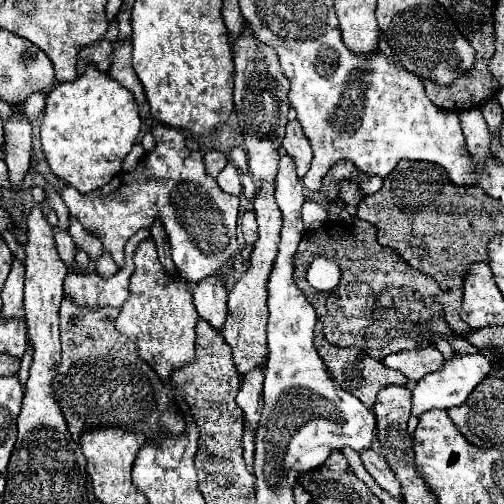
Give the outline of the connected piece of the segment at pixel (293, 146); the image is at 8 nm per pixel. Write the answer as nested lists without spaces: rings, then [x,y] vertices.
[[[292,120],[292,122],[286,124],[286,136],[282,140],[282,148],[286,150],[286,154],[290,158],[294,158],[296,174],[302,180],[304,174],[310,168],[310,162],[312,162],[312,148],[310,148],[310,144],[308,144],[298,120]]]

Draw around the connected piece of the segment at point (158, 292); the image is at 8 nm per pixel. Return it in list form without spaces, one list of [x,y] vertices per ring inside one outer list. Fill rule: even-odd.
[[[152,238],[140,242],[134,252],[134,264],[136,268],[130,276],[130,296],[120,308],[116,330],[132,340],[138,346],[140,358],[144,358],[162,380],[166,380],[172,368],[188,364],[194,356],[194,326],[198,322],[198,312],[184,278],[168,276],[160,264]]]

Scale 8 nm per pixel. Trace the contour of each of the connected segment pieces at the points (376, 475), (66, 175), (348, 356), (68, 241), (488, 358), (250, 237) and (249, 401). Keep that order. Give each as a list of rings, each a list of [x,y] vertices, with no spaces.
[[[364,448],[364,450],[360,452],[360,460],[362,460],[364,468],[370,472],[370,476],[372,476],[382,488],[386,488],[388,492],[392,492],[392,496],[402,498],[402,496],[400,496],[400,482],[396,480],[394,472],[390,470],[390,466],[386,464],[386,460],[384,460],[380,454],[376,454],[372,448]]]
[[[88,66],[86,72],[74,82],[62,82],[56,88],[52,88],[52,92],[46,96],[46,110],[40,126],[44,156],[48,160],[52,174],[62,178],[68,186],[74,186],[82,194],[102,188],[120,172],[122,160],[132,150],[138,132],[140,116],[134,96],[126,88],[116,84],[116,80],[112,80],[108,74],[102,74],[92,66]]]
[[[318,320],[316,324],[316,330],[314,330],[314,346],[318,350],[318,354],[322,356],[324,364],[328,366],[330,374],[334,376],[334,380],[350,394],[354,394],[366,408],[372,408],[376,404],[376,396],[382,388],[386,386],[392,386],[392,384],[398,384],[398,386],[406,386],[408,384],[408,378],[398,372],[398,370],[392,370],[392,368],[386,368],[382,362],[376,362],[374,358],[370,358],[368,354],[364,354],[362,350],[358,348],[340,348],[340,346],[334,346],[330,342],[326,342],[324,334],[322,334],[322,324]]]
[[[54,226],[54,240],[56,240],[56,248],[60,258],[64,260],[64,264],[68,268],[74,266],[74,240],[70,238],[70,234],[58,226]]]
[[[478,350],[476,354],[454,354],[454,360],[446,360],[444,366],[438,370],[438,372],[432,372],[428,376],[424,376],[414,392],[412,392],[412,412],[416,416],[420,416],[422,412],[426,410],[432,410],[432,408],[454,408],[454,406],[460,406],[466,402],[466,398],[470,396],[470,392],[486,378],[490,376],[494,370],[500,368],[498,364],[498,354],[490,350],[490,354],[486,350]]]
[[[244,212],[242,216],[242,232],[244,232],[244,240],[248,246],[254,246],[254,242],[258,240],[258,224],[254,218],[254,212]]]
[[[264,366],[250,370],[248,374],[244,374],[240,392],[236,396],[236,402],[244,410],[244,418],[246,418],[244,422],[254,432],[256,432],[260,412],[262,412],[262,404],[264,404],[262,402],[262,382],[264,382]]]

